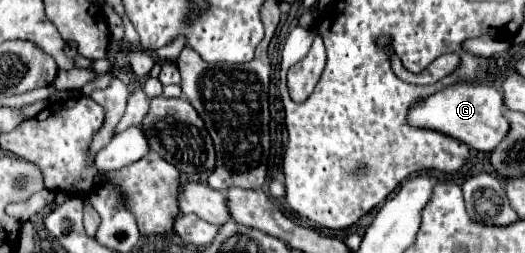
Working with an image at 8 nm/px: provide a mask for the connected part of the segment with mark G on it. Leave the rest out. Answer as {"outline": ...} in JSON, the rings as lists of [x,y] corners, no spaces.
{"outline":[[[458,81],[426,99],[418,99],[410,107],[408,123],[416,129],[430,129],[442,135],[450,135],[476,151],[494,151],[508,133],[508,121],[504,119],[502,111],[502,93],[494,85],[480,81]]]}

